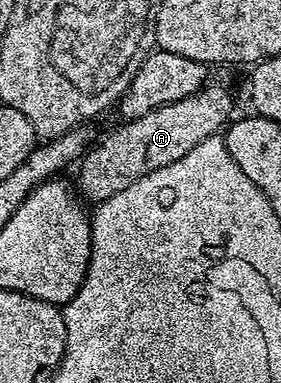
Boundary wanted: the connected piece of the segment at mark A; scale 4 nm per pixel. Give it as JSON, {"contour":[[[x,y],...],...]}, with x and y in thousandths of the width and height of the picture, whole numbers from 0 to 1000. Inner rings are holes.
{"contour":[[[730,222],[698,245],[648,253],[648,264],[552,279],[505,305],[431,319],[431,332],[406,334],[359,373],[331,371],[278,426],[281,507],[302,522],[327,520],[331,533],[363,530],[406,514],[406,504],[434,504],[448,483],[477,483],[520,452],[548,452],[548,441],[662,410],[690,379],[758,360],[779,345],[769,339],[794,334],[829,300],[822,243],[797,227],[754,225]]]}

